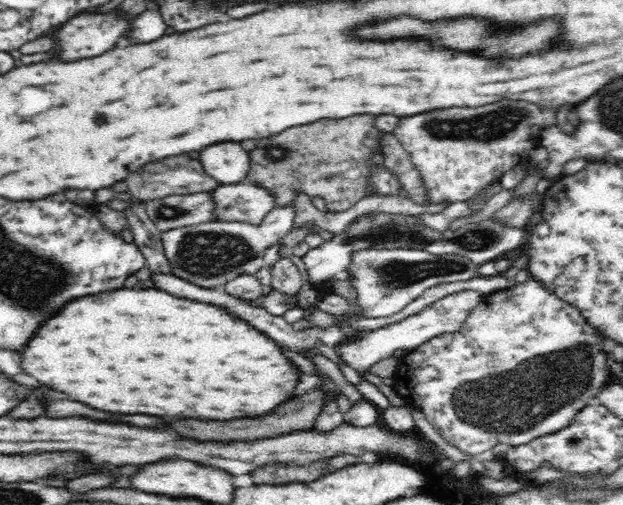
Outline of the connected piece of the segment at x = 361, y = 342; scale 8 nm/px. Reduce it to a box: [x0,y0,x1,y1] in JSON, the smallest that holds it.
[335,289,482,375]

